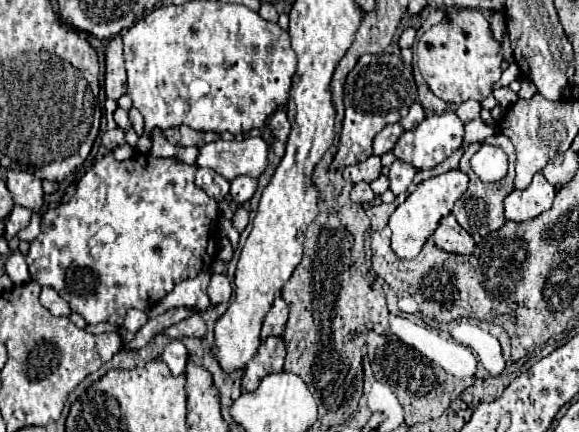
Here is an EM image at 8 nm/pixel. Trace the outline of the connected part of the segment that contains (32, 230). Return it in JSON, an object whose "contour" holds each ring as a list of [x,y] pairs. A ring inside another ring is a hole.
{"contour":[[[34,212],[30,224],[28,224],[24,230],[18,232],[18,238],[20,238],[20,240],[28,240],[28,242],[32,242],[38,234],[40,234],[40,214]]]}

